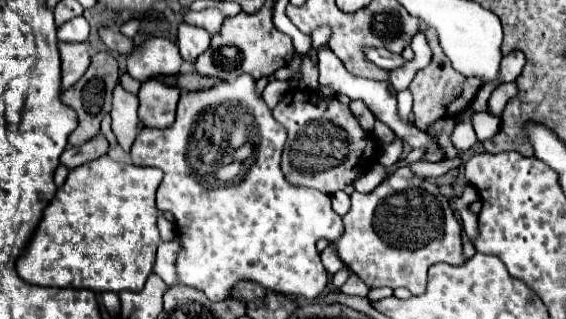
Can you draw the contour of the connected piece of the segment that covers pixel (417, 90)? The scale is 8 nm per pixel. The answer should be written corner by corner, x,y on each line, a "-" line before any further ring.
426,27
424,33
428,39
428,45
432,47
434,57
432,57
432,63
426,69
418,71
414,81
410,83
410,91
414,95
414,125
422,131
426,131
434,121
438,121
442,117
456,117
458,113
464,113
468,107
466,103
472,101
472,97
476,95
476,91
482,85
482,81
478,77
464,77
450,65
448,57
444,57
444,51
440,49
436,29

